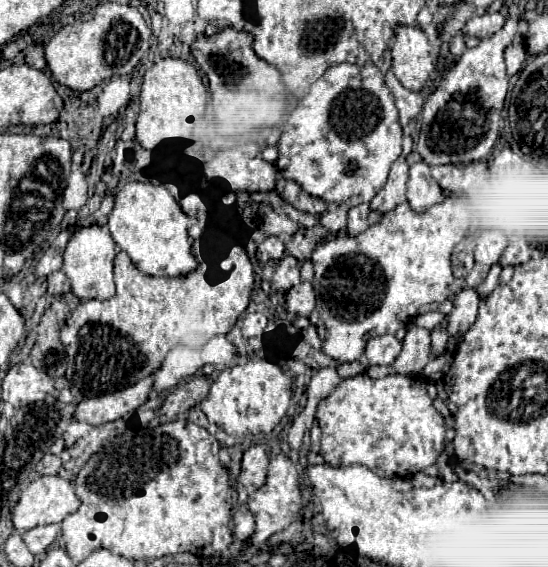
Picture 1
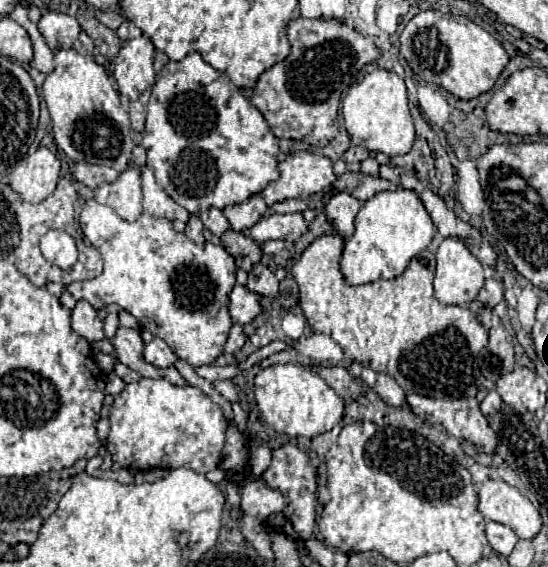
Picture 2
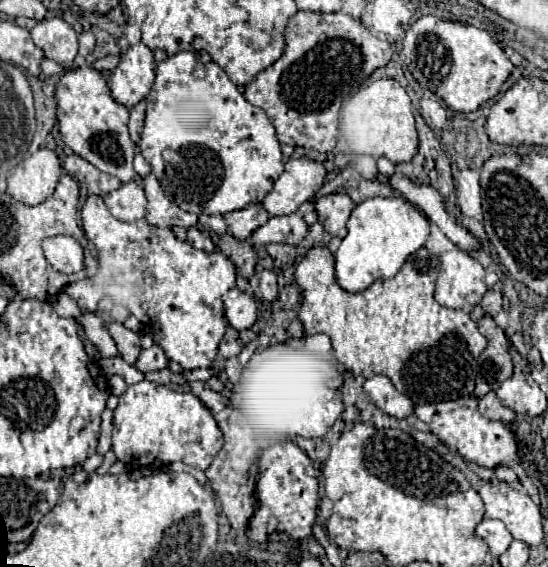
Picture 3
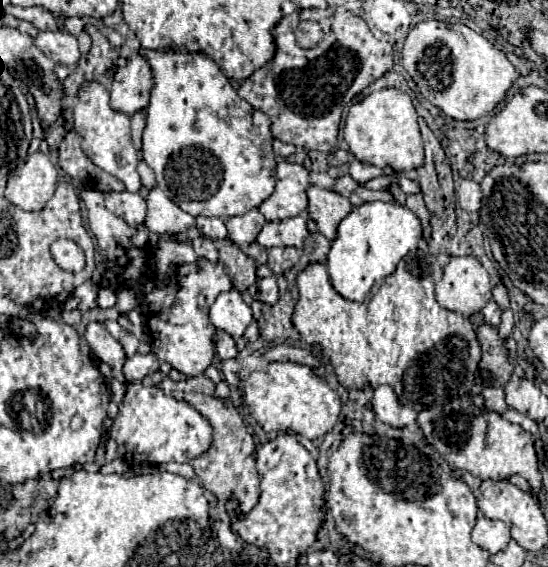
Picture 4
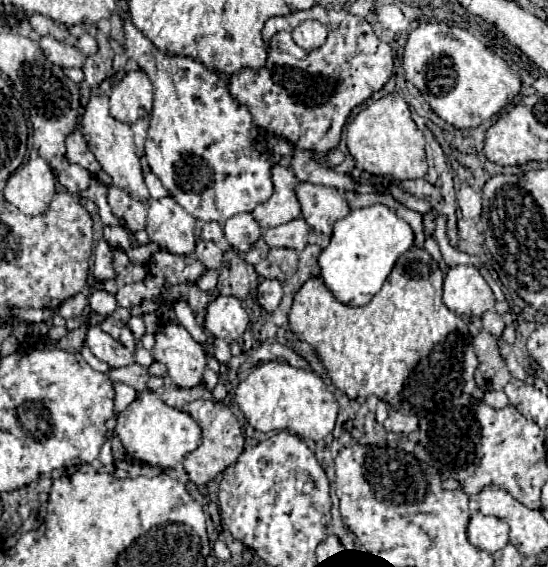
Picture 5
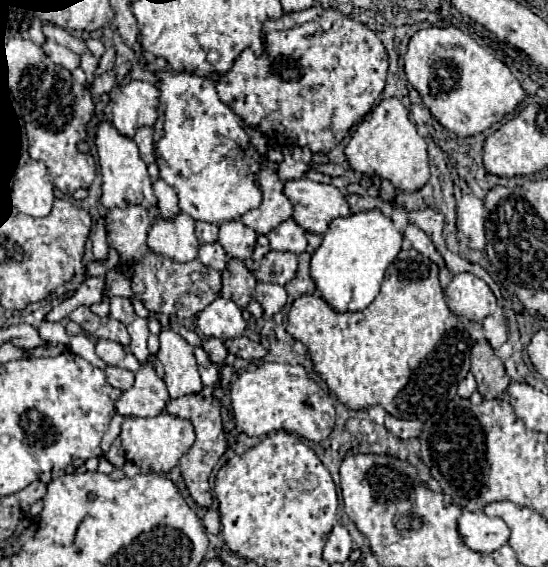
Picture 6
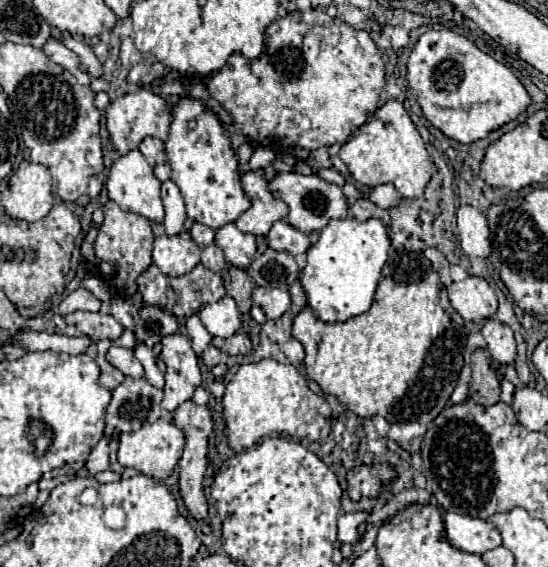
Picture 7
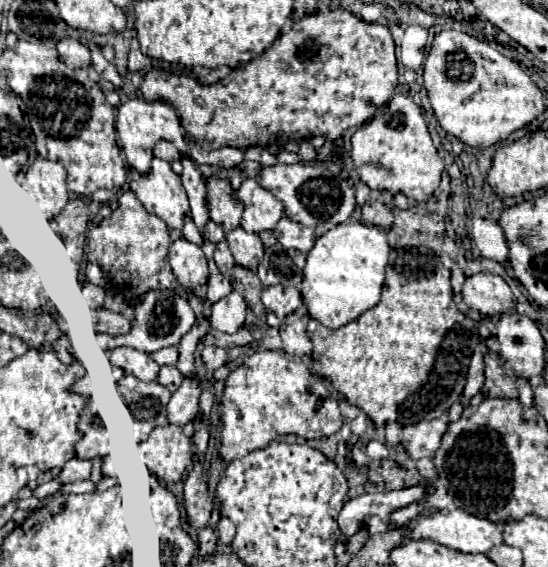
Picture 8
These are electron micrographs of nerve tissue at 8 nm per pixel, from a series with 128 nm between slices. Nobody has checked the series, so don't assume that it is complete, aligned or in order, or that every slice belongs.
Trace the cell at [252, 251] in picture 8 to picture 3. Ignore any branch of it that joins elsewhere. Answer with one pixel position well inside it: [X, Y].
[241, 224]

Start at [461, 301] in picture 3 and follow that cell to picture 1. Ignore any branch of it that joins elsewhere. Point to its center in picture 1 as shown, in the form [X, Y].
[87, 260]

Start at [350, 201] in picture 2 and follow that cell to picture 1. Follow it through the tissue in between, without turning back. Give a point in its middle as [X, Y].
[195, 205]

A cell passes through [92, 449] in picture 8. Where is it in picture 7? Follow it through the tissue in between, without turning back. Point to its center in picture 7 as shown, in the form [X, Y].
[135, 402]

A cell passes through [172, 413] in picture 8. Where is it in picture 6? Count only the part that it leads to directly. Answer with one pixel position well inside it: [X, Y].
[182, 373]

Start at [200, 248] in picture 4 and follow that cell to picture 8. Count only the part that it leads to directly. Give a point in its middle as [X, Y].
[224, 259]

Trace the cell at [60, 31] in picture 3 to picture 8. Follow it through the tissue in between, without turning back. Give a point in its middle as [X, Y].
[73, 53]

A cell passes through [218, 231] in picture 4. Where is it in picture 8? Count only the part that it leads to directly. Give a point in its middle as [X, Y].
[214, 233]

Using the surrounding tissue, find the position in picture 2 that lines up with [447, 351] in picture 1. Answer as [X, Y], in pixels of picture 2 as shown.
[100, 351]

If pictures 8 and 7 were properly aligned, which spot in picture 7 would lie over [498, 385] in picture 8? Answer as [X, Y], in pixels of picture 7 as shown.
[481, 392]

